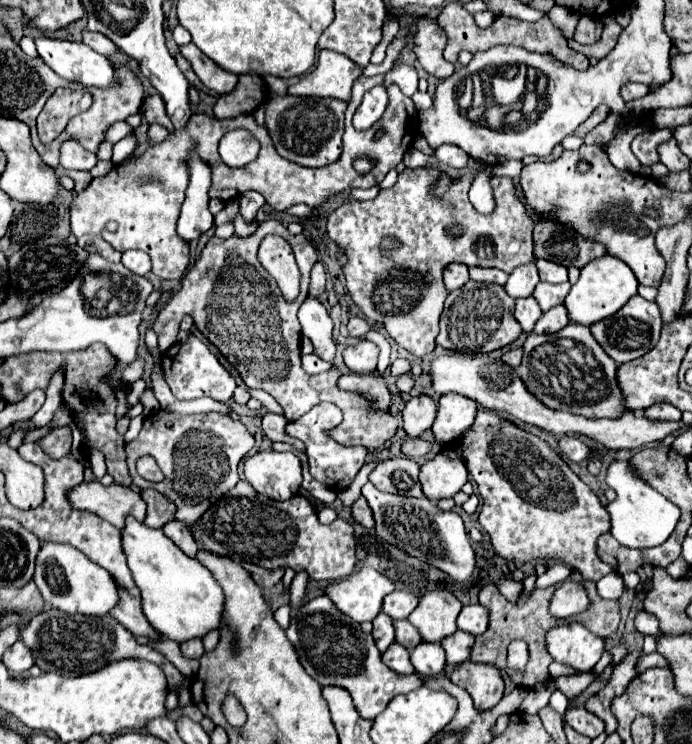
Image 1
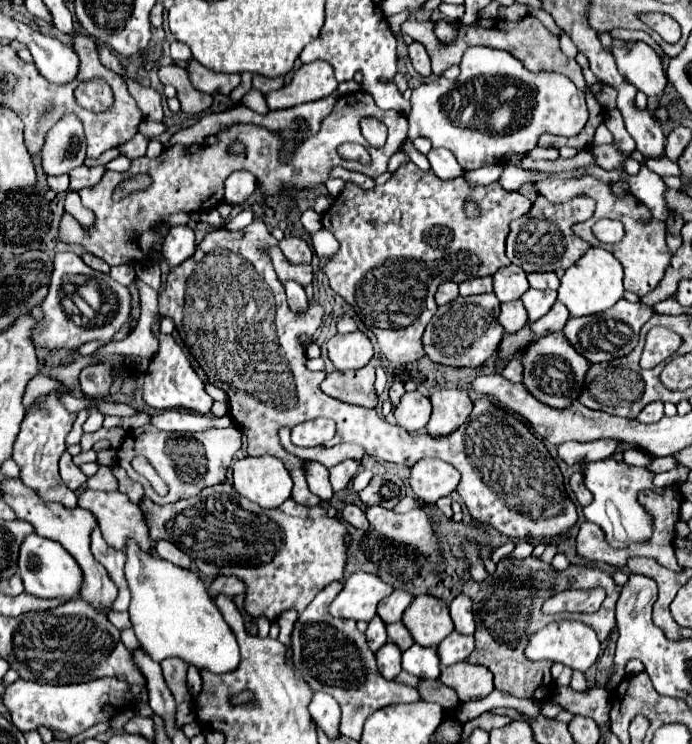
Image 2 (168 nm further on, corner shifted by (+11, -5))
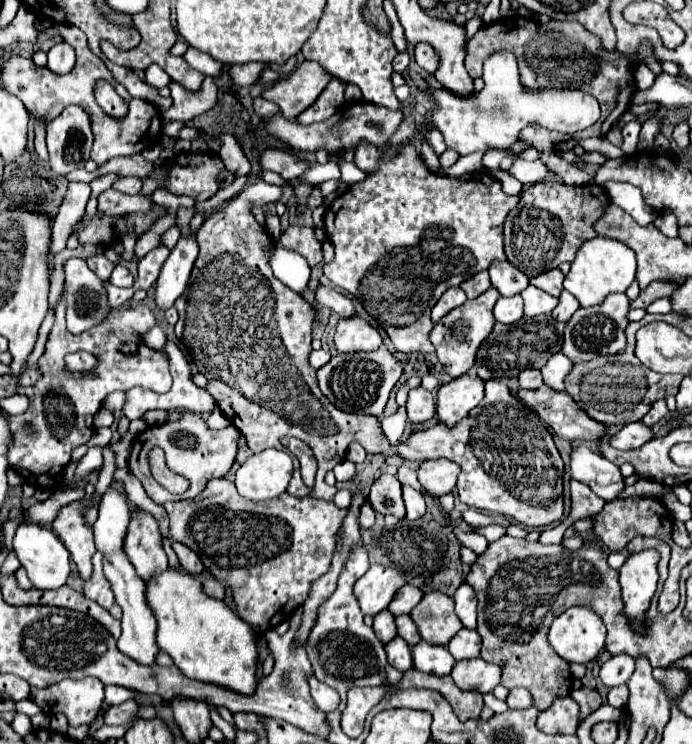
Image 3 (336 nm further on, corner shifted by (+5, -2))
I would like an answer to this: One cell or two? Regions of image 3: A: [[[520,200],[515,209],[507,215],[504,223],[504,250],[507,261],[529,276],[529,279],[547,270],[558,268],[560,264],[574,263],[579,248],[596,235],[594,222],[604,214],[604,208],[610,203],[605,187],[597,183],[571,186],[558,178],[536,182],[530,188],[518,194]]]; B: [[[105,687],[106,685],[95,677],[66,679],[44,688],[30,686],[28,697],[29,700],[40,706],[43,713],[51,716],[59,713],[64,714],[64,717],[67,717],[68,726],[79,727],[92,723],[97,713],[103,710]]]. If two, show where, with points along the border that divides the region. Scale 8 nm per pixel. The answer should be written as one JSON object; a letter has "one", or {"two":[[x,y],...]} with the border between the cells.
{"A":"one","B":"one"}

